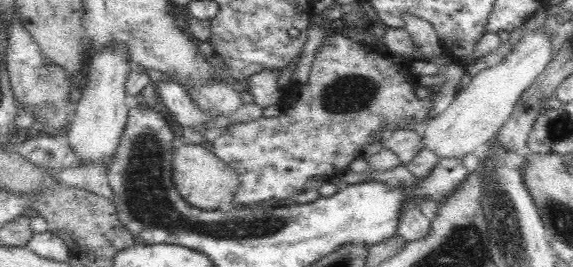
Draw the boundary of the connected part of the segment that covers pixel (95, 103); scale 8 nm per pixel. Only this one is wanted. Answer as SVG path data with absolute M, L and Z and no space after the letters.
M110 45L91 54L88 63L87 86L78 101L76 112L70 120L64 141L79 156L78 163L102 160L108 163L116 152L124 132L129 108L126 104L125 85L132 70L126 57L126 47Z

